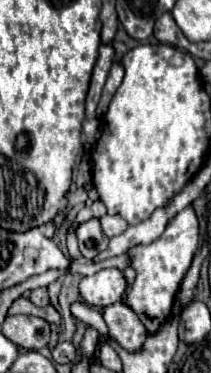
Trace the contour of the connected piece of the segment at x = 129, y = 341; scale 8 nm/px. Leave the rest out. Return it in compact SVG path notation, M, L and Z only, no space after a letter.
M128 266L124 270L124 278L128 282L128 288L126 288L126 292L124 292L120 302L114 302L114 304L104 308L104 320L106 320L106 324L110 328L110 336L114 340L118 340L120 346L128 348L130 352L138 352L142 348L148 332L146 332L144 324L140 322L140 318L136 316L136 312L130 306L126 306L126 302L124 302L128 290L132 288L132 282L136 278L134 268Z

